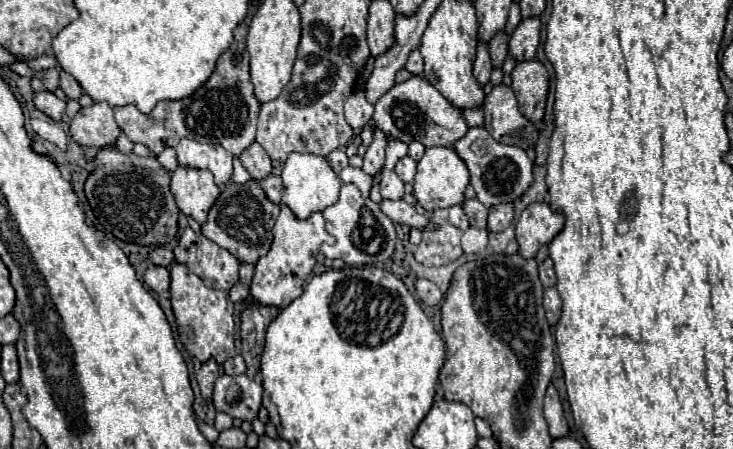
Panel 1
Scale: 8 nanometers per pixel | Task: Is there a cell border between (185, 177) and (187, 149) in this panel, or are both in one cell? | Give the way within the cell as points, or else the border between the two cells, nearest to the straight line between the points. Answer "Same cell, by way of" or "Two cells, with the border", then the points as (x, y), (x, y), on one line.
Two cells, with the border (179, 165), (187, 166), (188, 168), (209, 170), (212, 173), (212, 176), (214, 177), (214, 182), (219, 187), (221, 187)

